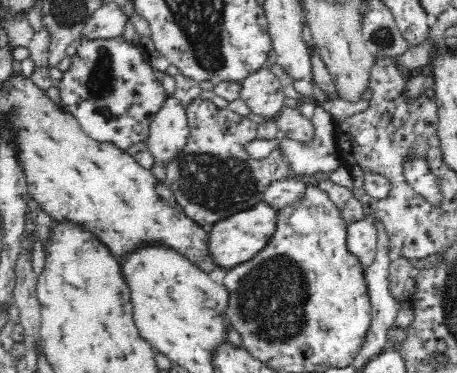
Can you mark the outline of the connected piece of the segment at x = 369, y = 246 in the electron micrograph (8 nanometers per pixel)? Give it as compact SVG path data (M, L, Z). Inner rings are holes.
M365 215L348 225L347 248L359 256L365 269L373 261L380 242L382 241L377 239L377 227L373 225L373 217Z

